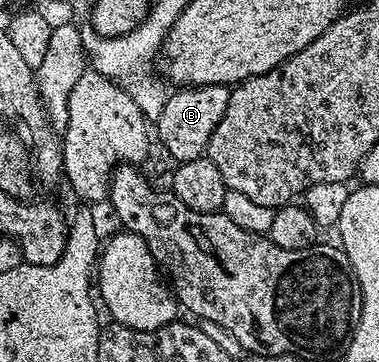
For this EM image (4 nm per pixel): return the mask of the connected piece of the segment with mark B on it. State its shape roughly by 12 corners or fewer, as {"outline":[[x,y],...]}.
{"outline":[[226,85],[169,92],[155,114],[173,162],[207,154],[226,115]]}

